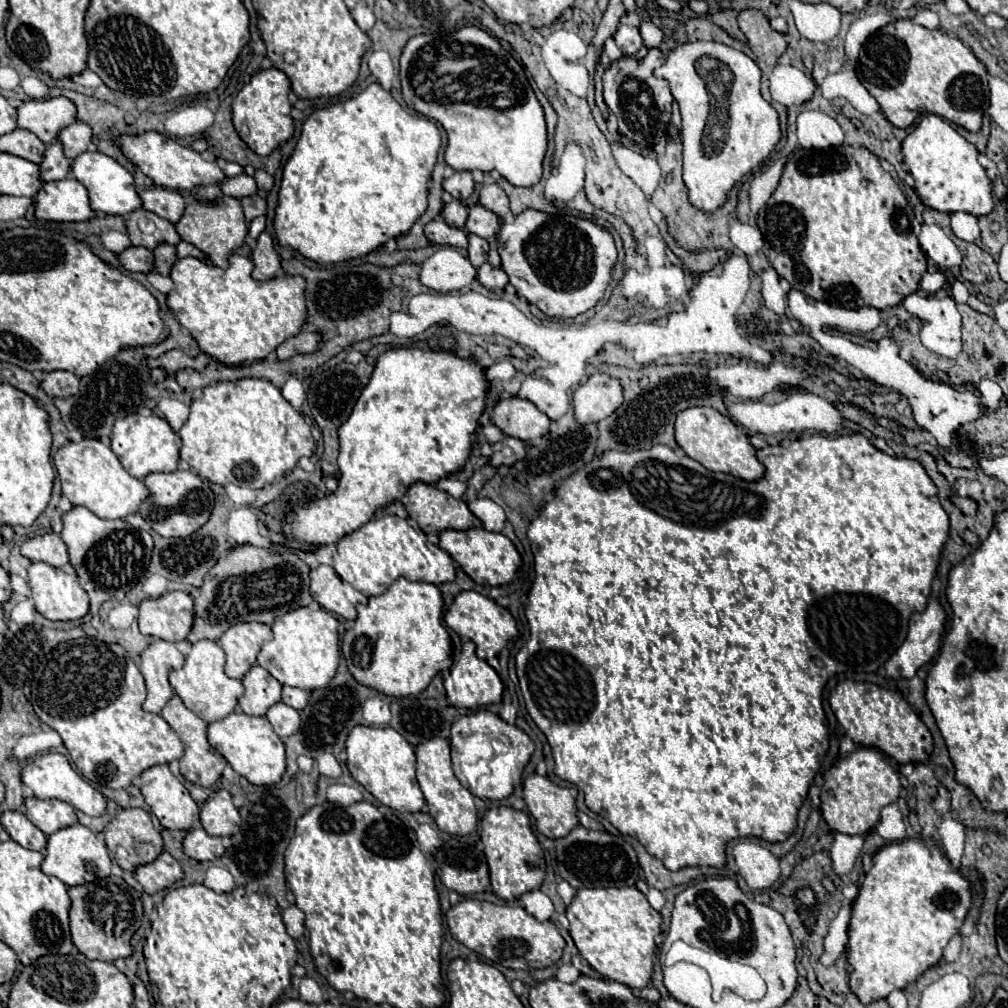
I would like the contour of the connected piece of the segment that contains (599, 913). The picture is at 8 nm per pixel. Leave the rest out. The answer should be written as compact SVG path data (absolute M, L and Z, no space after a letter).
M608 887L608 889L578 889L566 909L570 921L570 935L582 957L602 977L642 989L648 985L654 967L654 937L660 933L662 915L652 909L644 893L636 887Z

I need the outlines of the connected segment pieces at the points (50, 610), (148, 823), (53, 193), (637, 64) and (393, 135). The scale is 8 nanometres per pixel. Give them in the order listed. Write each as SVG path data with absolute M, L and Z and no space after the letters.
M32 563L28 569L28 585L32 589L32 599L36 611L50 621L72 621L82 619L88 613L88 595L78 583L76 575L68 575L48 563Z
M120 809L112 821L104 827L104 839L110 857L126 871L134 871L136 865L154 861L162 851L162 837L154 829L150 815L144 809Z
M76 179L44 183L34 197L34 217L42 221L86 221L94 217L88 191Z
M650 49L644 59L622 57L612 63L602 75L604 81L604 101L608 109L618 117L618 131L638 143L640 147L652 147L658 143L670 125L672 115L672 93L666 79L658 79L654 69L666 61L660 49Z
M378 83L368 85L360 95L344 103L314 111L304 121L296 149L284 165L274 211L278 243L296 249L306 259L328 265L364 257L388 239L406 235L428 207L428 181L440 143L440 131L434 121L408 115Z

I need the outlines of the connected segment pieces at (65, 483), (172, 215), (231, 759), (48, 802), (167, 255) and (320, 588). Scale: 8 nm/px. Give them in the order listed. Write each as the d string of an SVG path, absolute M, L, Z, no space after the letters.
M98 439L66 443L56 451L54 465L62 483L62 495L68 497L72 505L88 507L100 519L126 519L126 515L136 513L140 503L148 497L146 485L128 475L112 449Z
M162 187L140 191L140 199L142 199L142 209L156 213L158 217L168 219L170 223L176 223L182 217L186 205L184 197L178 191Z
M230 713L228 717L208 725L208 743L230 763L236 773L246 777L252 785L274 785L286 771L284 743L274 733L266 717Z
M26 797L24 805L26 805L26 817L46 835L52 835L58 829L74 825L78 821L74 807L58 799Z
M158 245L154 249L154 271L156 273L168 275L174 261L176 261L176 247L174 245Z
M318 565L310 571L310 593L330 613L336 613L348 621L356 619L356 605L367 604L368 598L344 583L330 565Z

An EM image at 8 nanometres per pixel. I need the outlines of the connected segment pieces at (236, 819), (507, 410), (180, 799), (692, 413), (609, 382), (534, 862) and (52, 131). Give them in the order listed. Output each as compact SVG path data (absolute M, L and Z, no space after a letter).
M226 789L216 791L200 809L200 823L208 835L224 837L240 831L240 813Z
M516 397L498 401L494 405L492 421L504 435L522 441L542 437L550 427L550 419L534 403Z
M154 765L142 775L142 795L166 829L188 831L198 821L198 805L188 789L170 773L168 765Z
M688 407L676 415L674 435L678 447L692 457L694 461L702 463L706 469L730 473L744 481L756 481L764 473L764 465L756 459L756 449L748 441L746 431L736 425L730 417L718 413L712 407Z
M596 373L574 391L574 417L578 423L598 423L620 407L620 383L608 375Z
M492 807L484 813L480 821L480 837L484 843L484 855L490 867L490 883L494 895L512 901L518 899L522 893L534 891L544 881L546 863L542 857L542 849L538 839L530 829L530 819L524 811L516 811L512 807Z
M66 97L30 99L18 107L18 127L32 131L44 143L56 139L58 129L76 119L76 107Z

